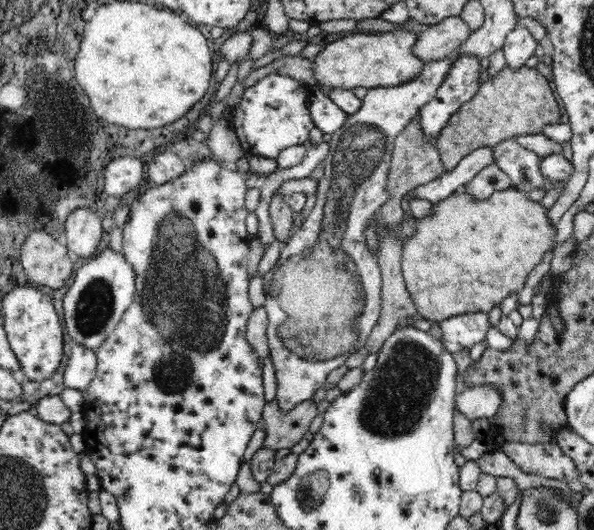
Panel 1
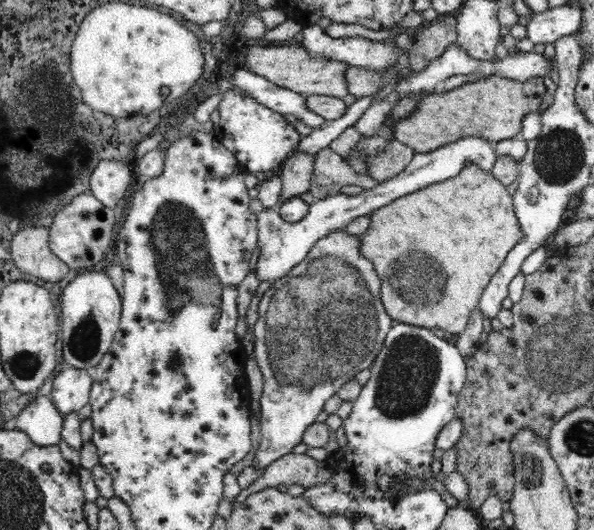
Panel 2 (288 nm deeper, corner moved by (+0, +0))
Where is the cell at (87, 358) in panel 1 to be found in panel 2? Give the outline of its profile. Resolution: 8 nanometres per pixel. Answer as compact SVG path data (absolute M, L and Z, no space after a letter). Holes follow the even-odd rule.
M66 366L56 376L50 398L62 416L66 416L68 412L80 412L86 404L90 404L92 384L94 384L92 372Z

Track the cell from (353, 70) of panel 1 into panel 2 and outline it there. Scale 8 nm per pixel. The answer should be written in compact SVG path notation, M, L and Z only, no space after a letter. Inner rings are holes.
M270 46L270 48L250 48L246 54L246 70L264 76L266 80L286 88L294 90L304 96L332 96L332 98L344 98L348 96L348 84L346 84L346 62L336 62L330 58L312 58L304 46Z

